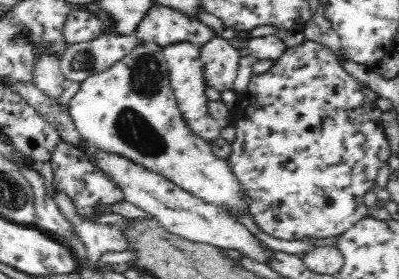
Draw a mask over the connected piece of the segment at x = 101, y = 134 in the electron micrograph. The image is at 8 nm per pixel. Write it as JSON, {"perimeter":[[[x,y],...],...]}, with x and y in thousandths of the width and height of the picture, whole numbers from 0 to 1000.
{"perimeter":[[[356,154],[336,165],[311,208],[301,208],[296,222],[286,222],[276,244],[258,251],[248,262],[231,262],[216,287],[208,287],[201,297],[195,330],[175,355],[173,366],[173,412],[180,419],[185,434],[188,459],[201,477],[203,495],[213,495],[221,509],[228,509],[236,527],[246,527],[246,534],[256,534],[256,541],[271,541],[271,548],[296,552],[306,563],[316,563],[326,570],[326,577],[353,591],[356,599],[401,624],[411,631],[419,645],[426,645],[439,667],[456,674],[464,688],[481,695],[511,724],[541,735],[551,742],[564,767],[579,774],[579,781],[589,781],[589,789],[599,792],[607,774],[629,774],[624,731],[634,720],[624,713],[624,703],[617,699],[617,685],[607,677],[607,663],[596,656],[596,642],[571,595],[569,573],[559,573],[544,566],[536,556],[536,545],[529,538],[529,516],[516,509],[511,498],[496,491],[486,470],[476,466],[476,455],[461,441],[461,427],[456,427],[456,405],[451,405],[451,391],[446,391],[446,376],[441,376],[441,348],[436,348],[436,326],[431,326],[431,312],[424,297],[424,244],[419,233],[419,208],[411,208],[411,176],[414,168],[396,165],[386,154]]]}

